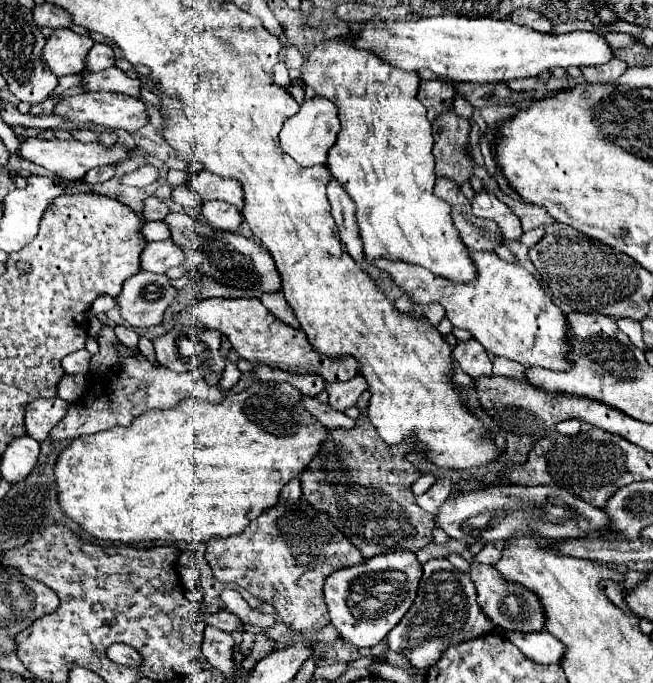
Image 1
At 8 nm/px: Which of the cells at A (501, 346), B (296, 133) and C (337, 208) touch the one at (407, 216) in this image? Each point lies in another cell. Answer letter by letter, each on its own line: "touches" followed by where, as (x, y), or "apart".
A: touches (430, 270)
B: touches (338, 119)
C: touches (355, 211)

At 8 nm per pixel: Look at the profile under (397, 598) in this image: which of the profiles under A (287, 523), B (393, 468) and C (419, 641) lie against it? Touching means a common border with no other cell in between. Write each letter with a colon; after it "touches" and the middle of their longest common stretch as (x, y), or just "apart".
A: touches (323, 583)
B: touches (392, 551)
C: touches (412, 602)

